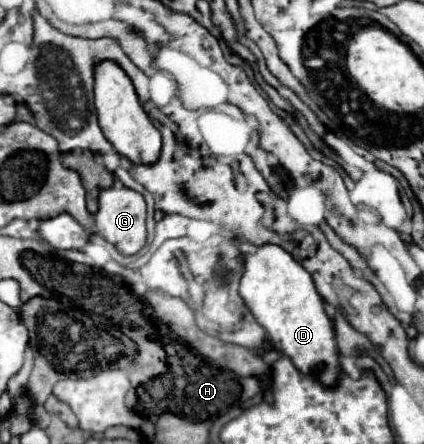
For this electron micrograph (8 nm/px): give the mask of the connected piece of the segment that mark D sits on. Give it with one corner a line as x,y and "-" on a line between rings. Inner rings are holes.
261,244
255,252
241,252
243,274
239,282
239,296
253,314
253,318
267,330
275,350
289,356
299,372
325,364
321,382
335,386
339,376
339,350
333,334
333,324
325,312
311,274
279,244

